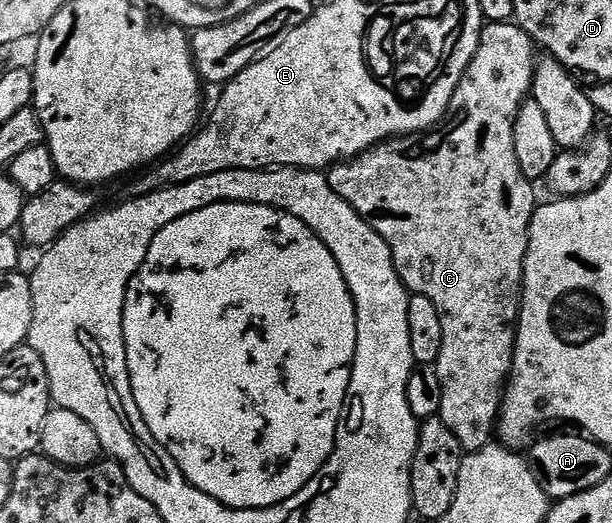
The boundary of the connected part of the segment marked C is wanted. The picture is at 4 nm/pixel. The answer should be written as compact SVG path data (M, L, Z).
M487 23L477 45L477 53L473 53L473 61L469 61L469 69L465 69L465 77L461 77L442 123L426 133L396 137L388 139L386 143L378 143L363 155L340 162L326 172L329 185L333 185L333 193L349 201L356 213L362 219L366 219L368 225L387 242L393 253L397 273L407 286L408 292L429 297L429 301L437 305L437 313L441 313L441 329L445 332L445 341L437 364L443 390L438 418L443 419L445 425L449 425L449 429L453 429L453 437L457 437L457 441L467 453L479 451L487 446L496 434L499 406L503 403L503 393L507 380L511 378L511 366L515 356L515 332L519 326L519 309L523 294L523 262L527 256L527 238L537 200L535 191L531 188L534 187L532 180L527 179L525 173L521 173L521 165L517 165L513 129L521 105L527 102L533 91L537 66L535 51L537 52L536 44L520 29L518 23Z

